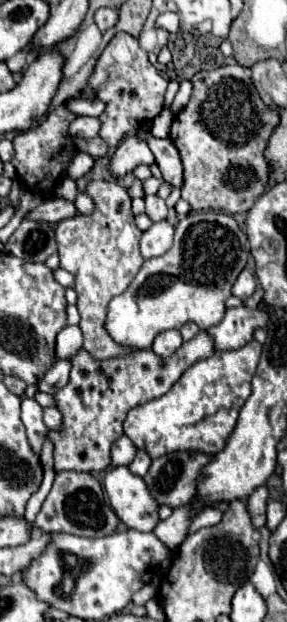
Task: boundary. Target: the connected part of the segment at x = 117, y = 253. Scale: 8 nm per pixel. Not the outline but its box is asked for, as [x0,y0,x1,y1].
[56,182,144,360]

